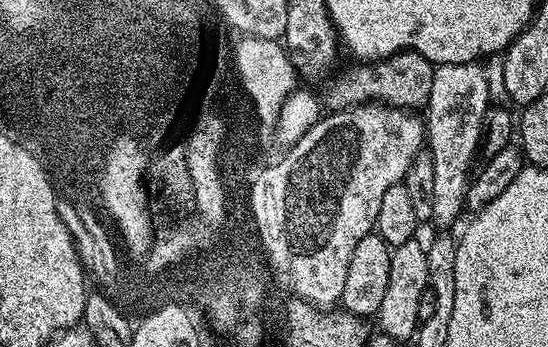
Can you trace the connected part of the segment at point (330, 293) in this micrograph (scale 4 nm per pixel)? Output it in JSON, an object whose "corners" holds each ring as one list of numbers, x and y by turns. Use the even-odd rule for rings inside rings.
{"corners":[[363,102,360,106,349,106,347,110,337,110,328,112,321,117,319,122,314,123,293,146,287,147,283,151,284,155,280,159,273,161,268,168,268,174,263,174,259,182,256,182,255,193,261,196,256,203,256,218,262,220,259,225,261,233,260,240,263,246,263,255,267,258,267,265,270,267,270,274,276,277,276,282,284,290,289,290,289,295,301,298,304,302,310,302,314,306,321,308,332,308,340,302,342,288,346,288,346,268,350,256,354,252,354,244,362,240,362,236,373,233,376,217,378,216,378,207,382,204,382,195,386,193,386,188,399,186,403,183,406,172,410,164,419,154,422,153,422,147,426,142,426,122,419,113,403,110,397,106,386,106,383,102],[270,188,270,200,264,199,267,190]]}

